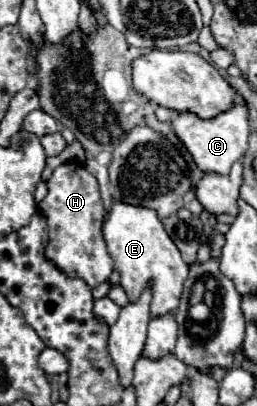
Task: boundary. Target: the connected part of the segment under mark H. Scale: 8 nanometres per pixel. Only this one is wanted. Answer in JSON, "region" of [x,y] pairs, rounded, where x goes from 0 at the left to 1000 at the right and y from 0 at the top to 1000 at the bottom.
{"region":[[[245,401],[183,446],[183,480],[152,505],[152,525],[183,544],[191,603],[175,613],[183,643],[268,682],[339,692],[346,707],[393,702],[440,667],[440,643],[416,623],[416,603],[393,579],[401,554],[401,495],[385,480],[377,441],[346,421],[307,421],[315,406]]]}

